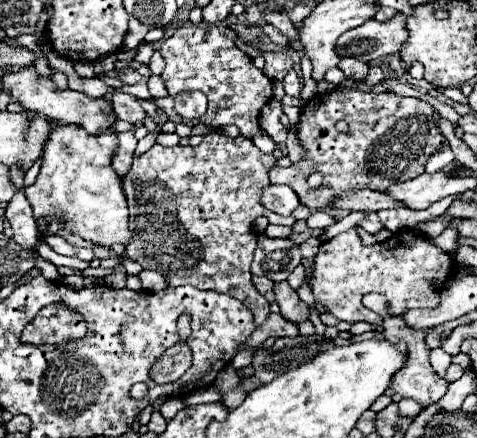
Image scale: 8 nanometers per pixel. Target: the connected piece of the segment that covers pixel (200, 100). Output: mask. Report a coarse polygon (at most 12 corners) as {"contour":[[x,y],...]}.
{"contour":[[198,90],[174,96],[174,110],[184,118],[206,112],[206,96]]}

